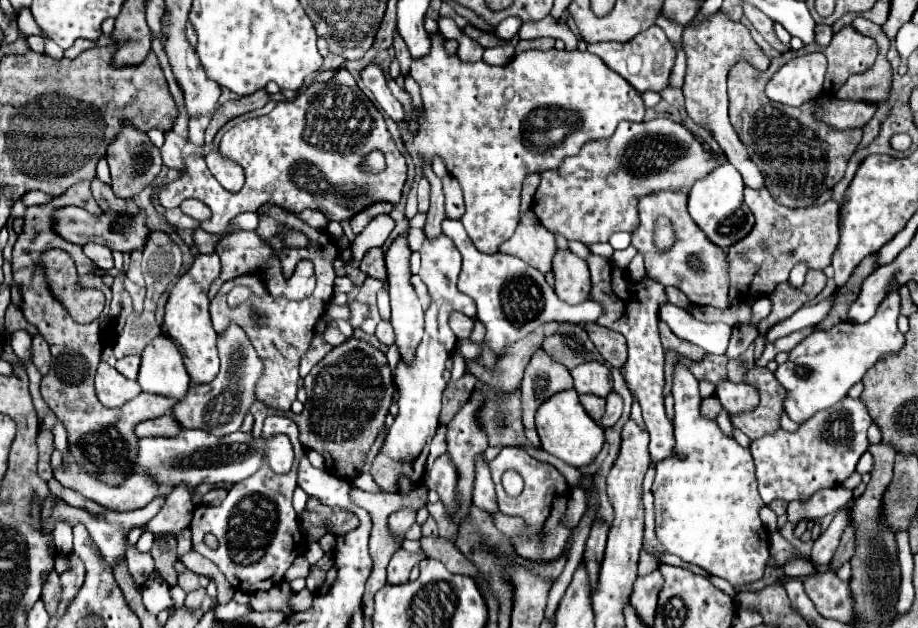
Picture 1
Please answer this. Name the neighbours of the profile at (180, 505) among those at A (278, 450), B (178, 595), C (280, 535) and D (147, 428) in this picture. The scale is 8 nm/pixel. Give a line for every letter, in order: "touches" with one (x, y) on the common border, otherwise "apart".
A: touches (185, 484)
B: apart
C: touches (191, 516)
D: apart

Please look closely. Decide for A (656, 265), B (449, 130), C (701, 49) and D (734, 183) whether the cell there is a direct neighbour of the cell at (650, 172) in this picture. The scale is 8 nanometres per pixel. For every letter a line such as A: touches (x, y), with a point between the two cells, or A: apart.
A: touches (650, 194)
B: touches (591, 142)
C: touches (726, 155)
D: touches (706, 175)

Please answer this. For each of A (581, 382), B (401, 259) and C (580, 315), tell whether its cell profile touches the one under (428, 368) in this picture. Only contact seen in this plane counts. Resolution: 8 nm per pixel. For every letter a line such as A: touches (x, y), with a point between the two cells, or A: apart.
A: apart
B: touches (419, 341)
C: touches (460, 272)

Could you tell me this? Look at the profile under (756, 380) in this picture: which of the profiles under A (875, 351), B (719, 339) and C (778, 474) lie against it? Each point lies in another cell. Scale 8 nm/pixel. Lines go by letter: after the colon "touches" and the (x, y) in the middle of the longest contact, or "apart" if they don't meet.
A: touches (784, 389)
B: apart
C: touches (767, 434)

